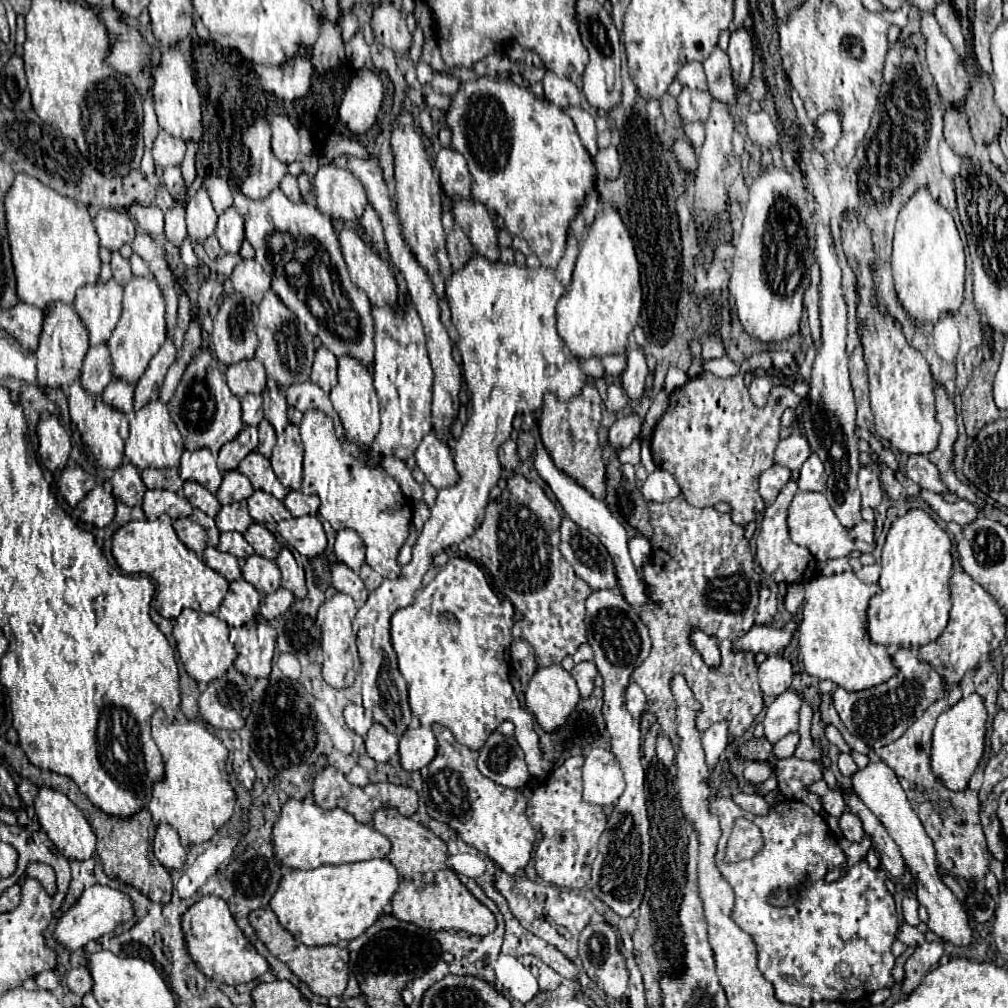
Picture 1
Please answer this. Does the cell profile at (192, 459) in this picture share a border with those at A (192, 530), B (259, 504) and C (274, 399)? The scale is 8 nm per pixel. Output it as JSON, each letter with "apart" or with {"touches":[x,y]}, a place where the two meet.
{"A":"apart","B":"apart","C":"apart"}

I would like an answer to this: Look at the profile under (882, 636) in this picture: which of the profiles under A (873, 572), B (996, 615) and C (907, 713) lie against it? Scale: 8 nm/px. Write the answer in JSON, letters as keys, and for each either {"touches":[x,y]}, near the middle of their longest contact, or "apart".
{"A":{"touches":[880,573]},"B":{"touches":[948,615]},"C":{"touches":[903,647]}}

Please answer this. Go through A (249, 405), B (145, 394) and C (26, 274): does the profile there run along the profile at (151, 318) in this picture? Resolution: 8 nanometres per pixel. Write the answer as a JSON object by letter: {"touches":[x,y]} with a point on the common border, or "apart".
{"A":"apart","B":{"touches":[149,361]},"C":"apart"}

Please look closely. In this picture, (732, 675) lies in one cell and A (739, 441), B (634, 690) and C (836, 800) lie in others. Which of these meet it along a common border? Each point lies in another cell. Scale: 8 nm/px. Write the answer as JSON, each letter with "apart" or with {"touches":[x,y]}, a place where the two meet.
{"A":{"touches":[690,503]},"B":{"touches":[643,693]},"C":"apart"}

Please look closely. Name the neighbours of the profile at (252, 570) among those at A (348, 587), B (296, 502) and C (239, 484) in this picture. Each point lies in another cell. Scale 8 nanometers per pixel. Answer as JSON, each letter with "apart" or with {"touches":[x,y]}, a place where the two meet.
{"A":"apart","B":"apart","C":"apart"}

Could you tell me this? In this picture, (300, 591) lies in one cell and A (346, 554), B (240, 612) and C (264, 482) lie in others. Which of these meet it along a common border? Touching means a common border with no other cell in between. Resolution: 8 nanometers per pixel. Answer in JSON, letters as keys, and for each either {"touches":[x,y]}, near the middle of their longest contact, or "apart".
{"A":"apart","B":"apart","C":"apart"}

